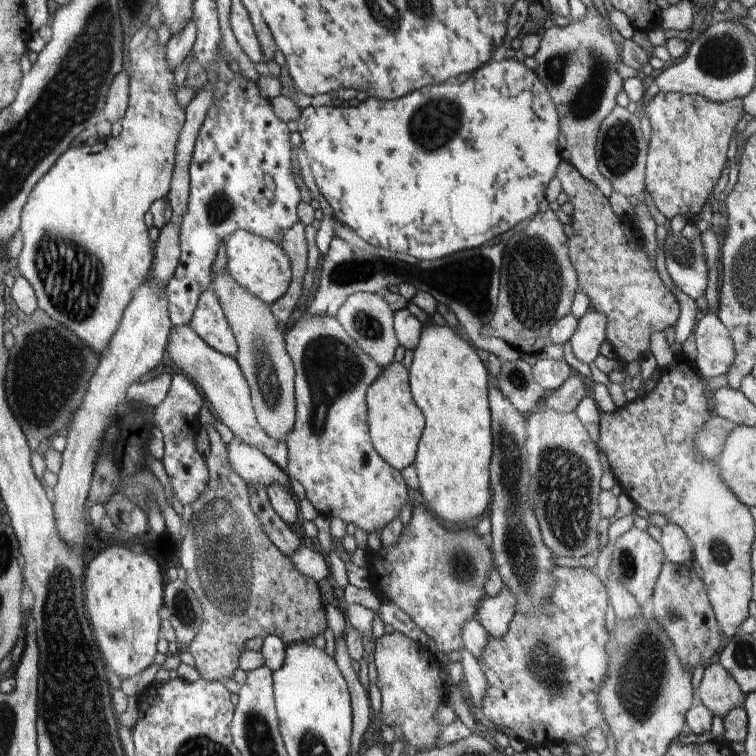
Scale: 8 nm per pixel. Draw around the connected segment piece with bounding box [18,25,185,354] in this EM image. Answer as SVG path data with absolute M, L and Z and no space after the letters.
M144 25L140 28L128 44L128 54L130 56L130 66L128 70L128 78L130 79L130 94L128 106L120 124L122 131L116 138L99 138L98 144L88 146L82 143L78 147L71 146L60 155L54 166L40 178L36 186L32 188L27 202L22 208L20 216L20 226L18 230L21 237L24 238L24 250L18 256L18 270L20 274L34 286L36 296L38 296L38 304L40 308L52 316L56 322L68 326L68 330L72 330L78 338L82 338L96 354L103 354L109 346L110 339L114 333L120 328L124 309L128 306L128 302L132 300L132 292L144 280L148 280L151 276L152 264L154 264L154 244L150 242L148 236L148 226L145 222L144 215L151 209L151 204L156 200L166 199L171 187L172 174L174 174L174 163L176 156L176 142L180 136L180 131L184 126L185 110L176 100L177 87L174 84L174 71L168 70L168 58L166 58L165 46L158 44L158 32L152 26Z

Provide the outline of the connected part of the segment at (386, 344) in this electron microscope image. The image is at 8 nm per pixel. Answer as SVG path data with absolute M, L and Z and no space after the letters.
M357 292L350 294L338 308L336 316L338 322L344 327L348 336L357 342L370 358L382 368L386 368L389 364L395 361L395 350L401 344L398 342L394 327L394 312L386 300L372 293Z

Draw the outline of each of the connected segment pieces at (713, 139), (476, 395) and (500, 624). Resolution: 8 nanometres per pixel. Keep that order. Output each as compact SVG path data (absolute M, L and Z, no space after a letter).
M660 91L646 106L645 115L652 127L645 162L648 194L669 221L687 213L698 217L728 164L726 152L732 132L743 124L742 99L714 104L702 96Z
M436 324L423 325L420 332L419 342L416 348L413 350L413 359L410 369L408 371L409 385L412 393L412 398L416 403L416 406L420 408L425 418L425 427L416 451L415 466L416 474L419 478L419 490L418 492L425 500L426 507L429 511L438 514L442 520L446 520L450 524L450 527L464 527L474 524L482 517L487 515L488 508L490 506L490 500L492 500L492 493L490 490L490 460L492 458L492 433L491 433L491 412L488 402L488 371L484 363L480 359L477 352L472 349L466 341L461 339L457 333L453 331L449 326L440 326Z
M503 586L500 596L494 598L485 596L480 600L474 619L490 636L502 638L508 632L514 613L516 613L516 598L512 590L508 590L508 586Z

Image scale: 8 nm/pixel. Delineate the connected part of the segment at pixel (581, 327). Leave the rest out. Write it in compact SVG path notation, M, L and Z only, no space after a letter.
M588 310L578 321L576 332L570 338L574 356L584 362L592 364L600 354L600 346L606 340L608 318L600 310Z

